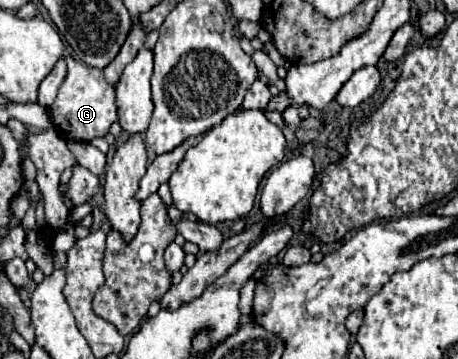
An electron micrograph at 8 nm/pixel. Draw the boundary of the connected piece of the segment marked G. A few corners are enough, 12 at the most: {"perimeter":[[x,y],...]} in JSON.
{"perimeter":[[66,57],[48,109],[66,139],[104,137],[118,121],[100,69]]}

